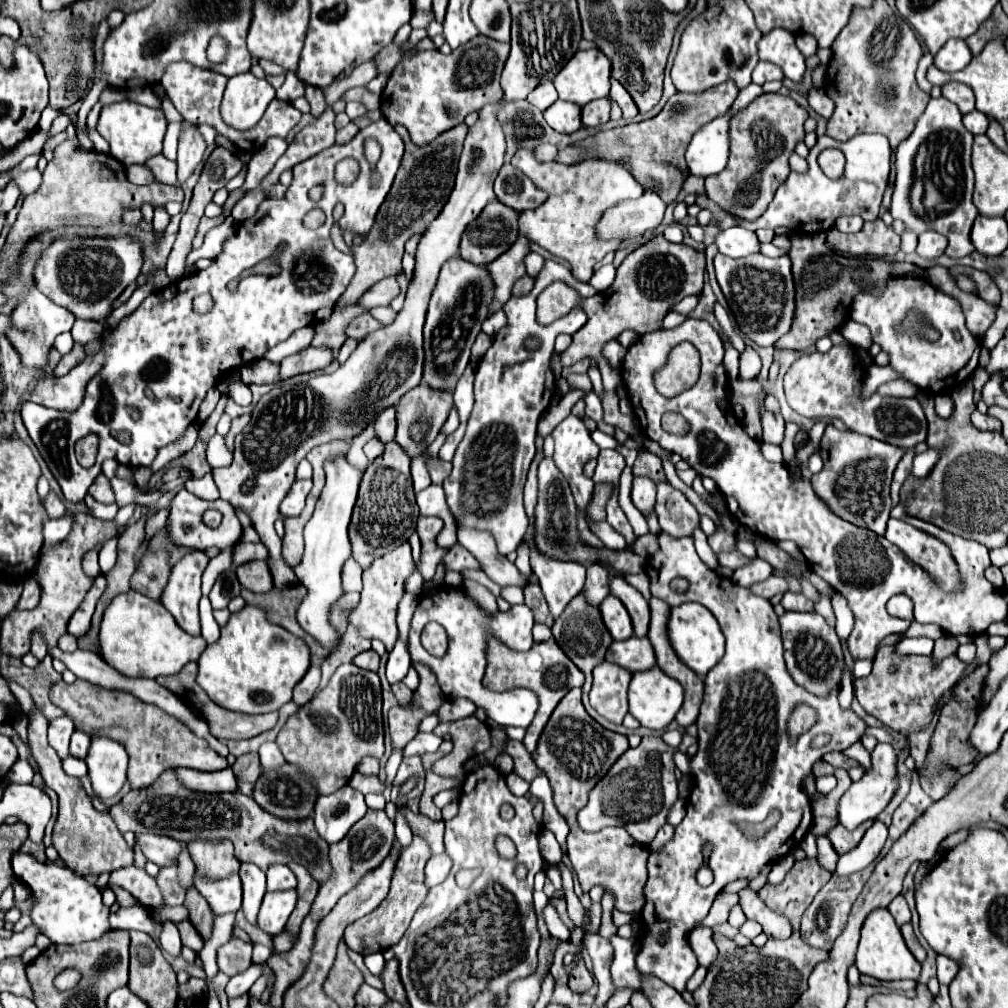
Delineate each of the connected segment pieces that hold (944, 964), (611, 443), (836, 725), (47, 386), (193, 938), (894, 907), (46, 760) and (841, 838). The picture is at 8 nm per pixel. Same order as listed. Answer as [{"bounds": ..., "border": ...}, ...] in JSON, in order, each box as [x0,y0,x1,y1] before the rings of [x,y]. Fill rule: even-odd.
[{"bounds":[936,955,960,985],"border":[[[944,955],[936,957],[936,965],[938,965],[938,981],[944,985],[950,985],[950,981],[956,977],[956,973],[960,971],[960,965]]]},{"bounds":[591,429,618,449],"border":[[[598,429],[591,433],[591,437],[600,449],[615,449],[618,445],[618,441],[614,436],[603,433]]]},{"bounds":[636,533,868,993],"border":[[[666,533],[658,535],[658,551],[648,559],[646,573],[650,577],[650,591],[654,597],[664,599],[670,607],[682,605],[688,601],[696,601],[704,607],[708,607],[714,617],[718,619],[722,633],[726,637],[726,653],[724,657],[708,671],[704,679],[704,701],[700,709],[700,717],[696,721],[698,725],[698,753],[690,759],[690,769],[694,777],[694,789],[690,795],[690,805],[686,805],[686,817],[676,827],[674,839],[666,843],[666,847],[660,853],[652,853],[648,859],[648,883],[644,889],[646,905],[640,913],[640,919],[646,927],[646,935],[642,939],[642,949],[636,955],[636,965],[640,973],[650,973],[672,985],[676,991],[684,993],[688,979],[698,969],[696,955],[692,955],[692,949],[688,947],[688,931],[694,929],[710,911],[714,897],[720,891],[694,891],[694,887],[700,887],[696,883],[696,871],[700,867],[710,867],[714,873],[714,883],[710,887],[726,887],[728,883],[736,879],[752,879],[746,877],[746,839],[740,829],[734,825],[734,821],[748,821],[748,823],[762,823],[770,809],[778,809],[782,813],[782,821],[766,833],[766,837],[760,839],[760,871],[770,861],[776,861],[784,855],[788,855],[802,839],[796,835],[800,823],[802,823],[802,837],[808,833],[812,825],[812,801],[804,797],[802,791],[802,779],[810,773],[812,765],[822,759],[824,753],[846,749],[852,743],[860,741],[864,731],[868,729],[866,721],[860,719],[852,709],[840,709],[838,705],[838,691],[834,691],[828,699],[816,699],[814,695],[808,695],[808,691],[802,691],[802,687],[796,687],[796,683],[790,679],[784,659],[782,659],[782,636],[778,617],[772,609],[772,603],[764,597],[754,595],[750,589],[736,585],[734,581],[716,575],[710,571],[702,559],[698,557],[694,549],[692,537],[670,537]],[[674,577],[684,577],[690,581],[690,589],[686,593],[676,593],[670,589],[670,581]],[[806,703],[818,713],[818,721],[810,727],[810,733],[798,735],[796,743],[790,743],[788,733],[788,719],[790,713],[800,705]],[[818,733],[830,733],[832,741],[824,745],[822,749],[812,749],[810,741],[812,735]],[[710,841],[714,845],[712,855],[708,861],[702,857],[702,845]],[[662,933],[668,933],[666,945],[658,943],[658,937]]]},{"bounds":[28,351,106,411],"border":[[[104,351],[86,357],[80,365],[76,365],[64,377],[46,375],[36,383],[34,391],[28,395],[28,401],[34,401],[44,407],[52,407],[58,411],[76,411],[84,401],[84,391],[88,381],[104,367],[106,355]]]},{"bounds":[178,921,204,951],"border":[[[182,921],[178,923],[178,931],[180,931],[180,939],[182,939],[182,945],[190,947],[192,951],[200,951],[204,947],[204,941],[200,939],[200,935],[196,935],[196,929],[188,923],[188,921]]]},{"bounds":[888,895,910,927],"border":[[[898,895],[898,897],[892,899],[892,903],[888,905],[888,911],[892,913],[892,917],[894,917],[894,921],[896,921],[898,927],[902,927],[904,923],[910,921],[910,909],[908,909],[908,905],[906,905],[906,901],[904,901],[902,895]]]},{"bounds":[28,709,134,875],"border":[[[36,709],[30,723],[28,723],[28,745],[32,749],[32,755],[38,763],[40,775],[44,777],[46,785],[50,789],[54,789],[60,797],[58,819],[56,819],[54,831],[52,831],[52,847],[58,851],[64,865],[70,867],[78,875],[112,873],[116,869],[134,865],[134,851],[124,841],[124,837],[118,831],[110,813],[108,811],[96,811],[92,807],[92,799],[82,789],[82,783],[76,777],[70,777],[62,771],[62,765],[60,765],[56,751],[48,745],[46,729],[48,729],[46,717]]]},{"bounds":[826,825,870,855],"border":[[[836,825],[836,827],[832,827],[832,829],[826,833],[826,837],[830,839],[834,851],[836,851],[838,855],[844,855],[844,853],[852,851],[852,849],[860,843],[860,839],[862,839],[862,835],[864,835],[864,831],[866,831],[868,827],[870,827],[870,825],[860,825],[860,827],[856,827],[854,831],[848,831],[848,829],[844,829],[842,825]]]}]

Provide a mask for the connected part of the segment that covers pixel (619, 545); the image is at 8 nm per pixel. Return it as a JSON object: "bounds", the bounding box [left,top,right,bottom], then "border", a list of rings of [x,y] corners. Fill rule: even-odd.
{"bounds":[588,521,626,551],"border":[[[588,521],[588,527],[590,527],[590,531],[592,531],[604,545],[608,545],[608,547],[612,547],[612,549],[620,549],[620,551],[626,547],[624,537],[622,537],[620,533],[616,533],[606,521]]]}

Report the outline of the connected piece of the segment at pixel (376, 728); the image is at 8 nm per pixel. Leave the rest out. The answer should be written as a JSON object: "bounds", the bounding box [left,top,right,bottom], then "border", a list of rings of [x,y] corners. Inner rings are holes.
{"bounds":[276,663,384,795],"border":[[[354,663],[340,665],[328,687],[322,689],[312,701],[302,705],[298,713],[286,721],[276,743],[284,759],[288,763],[296,763],[308,777],[312,777],[322,795],[340,789],[352,777],[360,755],[376,755],[380,759],[384,753],[382,693],[378,675],[356,667]],[[352,725],[356,725],[356,735]]]}

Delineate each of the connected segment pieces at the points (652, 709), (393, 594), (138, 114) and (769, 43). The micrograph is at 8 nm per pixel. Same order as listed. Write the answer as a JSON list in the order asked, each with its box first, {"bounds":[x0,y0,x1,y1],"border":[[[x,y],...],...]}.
[{"bounds":[628,667,684,729],"border":[[[652,667],[644,673],[634,673],[630,681],[630,691],[628,691],[628,711],[640,721],[642,727],[648,729],[666,729],[668,723],[674,719],[678,709],[682,707],[684,701],[684,691],[682,687],[664,675],[660,667]]]},{"bounds":[350,543,414,651],"border":[[[404,543],[402,547],[396,547],[388,555],[382,555],[376,559],[368,569],[362,573],[364,589],[362,599],[358,607],[350,613],[350,623],[358,629],[358,633],[366,639],[380,639],[388,651],[392,651],[396,639],[398,639],[398,627],[396,627],[396,609],[404,595],[406,579],[414,573],[414,559],[410,551],[410,543]]]},{"bounds":[98,101,166,165],"border":[[[120,101],[104,105],[98,119],[98,133],[110,143],[110,155],[114,159],[120,159],[122,165],[134,165],[144,163],[146,159],[158,155],[162,151],[162,139],[166,133],[166,117],[162,109],[150,109],[134,101]]]},{"bounds":[760,29,806,81],"border":[[[784,29],[770,31],[760,39],[760,59],[778,65],[784,77],[792,81],[800,81],[806,69],[804,57],[794,45],[794,35]]]}]

